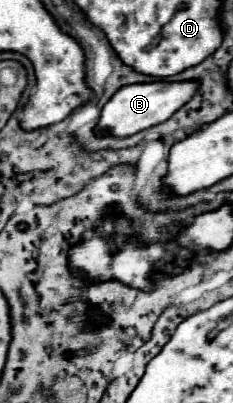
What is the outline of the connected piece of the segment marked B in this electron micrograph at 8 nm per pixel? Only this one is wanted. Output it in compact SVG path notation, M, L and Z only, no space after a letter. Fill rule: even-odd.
M156 80L156 82L122 86L110 98L110 102L102 108L102 116L100 116L100 122L98 122L98 132L100 134L108 132L112 136L130 136L130 134L136 134L140 130L162 124L176 110L180 110L184 104L188 104L196 92L198 92L198 82L194 82L194 80L186 80L186 82Z

